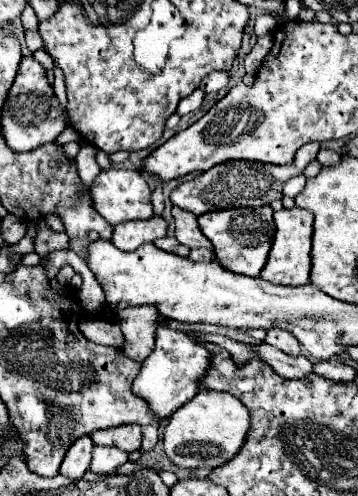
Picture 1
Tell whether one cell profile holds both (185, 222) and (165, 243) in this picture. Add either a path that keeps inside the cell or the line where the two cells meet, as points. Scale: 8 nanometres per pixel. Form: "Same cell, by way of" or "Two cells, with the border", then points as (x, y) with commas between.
Two cells, with the border (175, 237), (176, 240), (180, 242), (180, 244), (185, 244), (186, 246), (188, 246), (188, 248), (191, 249)

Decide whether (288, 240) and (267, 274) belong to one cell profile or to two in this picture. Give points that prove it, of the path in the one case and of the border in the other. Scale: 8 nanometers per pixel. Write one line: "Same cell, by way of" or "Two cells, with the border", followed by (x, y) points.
Same cell, by way of (294, 262), (268, 273)

